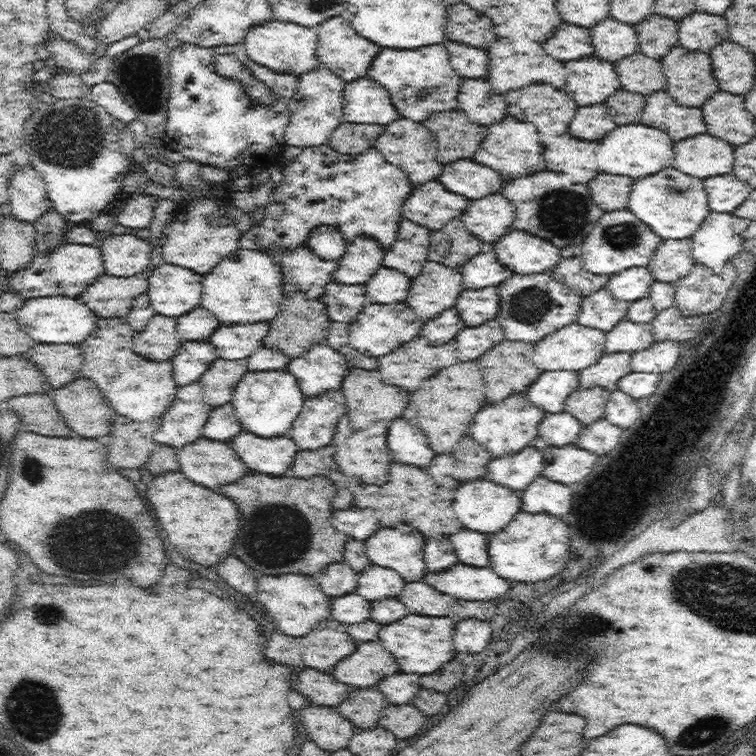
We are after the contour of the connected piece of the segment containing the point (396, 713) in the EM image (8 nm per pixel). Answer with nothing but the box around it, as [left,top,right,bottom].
[380,704,426,740]

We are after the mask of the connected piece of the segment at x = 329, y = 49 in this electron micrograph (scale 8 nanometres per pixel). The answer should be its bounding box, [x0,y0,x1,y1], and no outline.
[317,15,380,83]

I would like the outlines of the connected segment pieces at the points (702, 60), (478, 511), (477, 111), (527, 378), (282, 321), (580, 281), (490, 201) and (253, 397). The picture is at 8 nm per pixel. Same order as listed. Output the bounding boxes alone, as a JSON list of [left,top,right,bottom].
[[660,44,720,106],[454,480,522,536],[458,79,508,126],[478,339,543,404],[264,294,333,359],[552,257,610,297],[461,195,516,248],[232,370,307,438]]

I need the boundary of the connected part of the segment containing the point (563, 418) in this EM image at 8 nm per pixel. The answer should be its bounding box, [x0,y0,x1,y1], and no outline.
[539,411,583,448]

